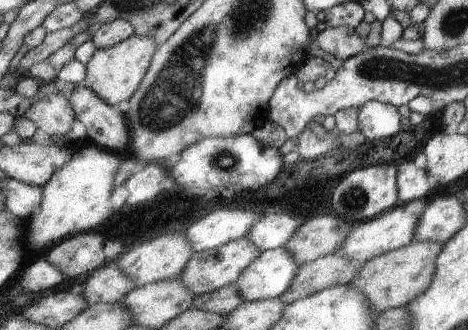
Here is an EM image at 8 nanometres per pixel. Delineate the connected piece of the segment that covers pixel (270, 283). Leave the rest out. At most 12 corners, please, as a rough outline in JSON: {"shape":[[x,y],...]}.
{"shape":[[275,248],[247,266],[245,301],[281,297],[302,264]]}

